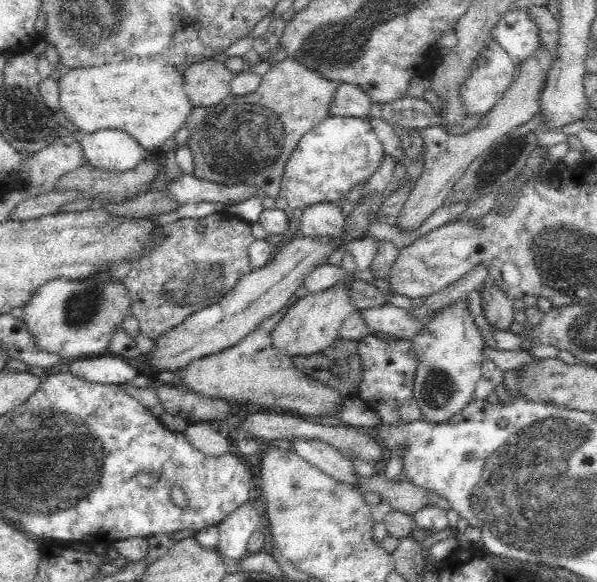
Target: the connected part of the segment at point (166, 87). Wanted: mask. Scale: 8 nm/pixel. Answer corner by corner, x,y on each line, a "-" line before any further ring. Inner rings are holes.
141,61
107,63
101,67
79,67
61,72
58,79
60,110
81,134
99,129
121,129
137,139
148,154
162,152
167,139
186,122
193,104
183,89
183,75
173,65
151,67

